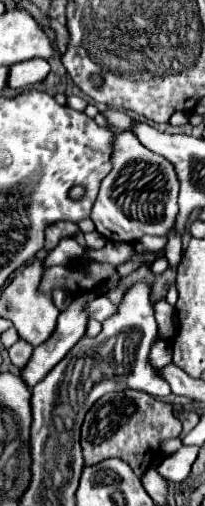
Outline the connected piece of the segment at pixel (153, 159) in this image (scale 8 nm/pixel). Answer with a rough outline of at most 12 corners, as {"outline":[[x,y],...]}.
{"outline":[[131,131],[91,209],[109,241],[167,235],[175,167]]}

